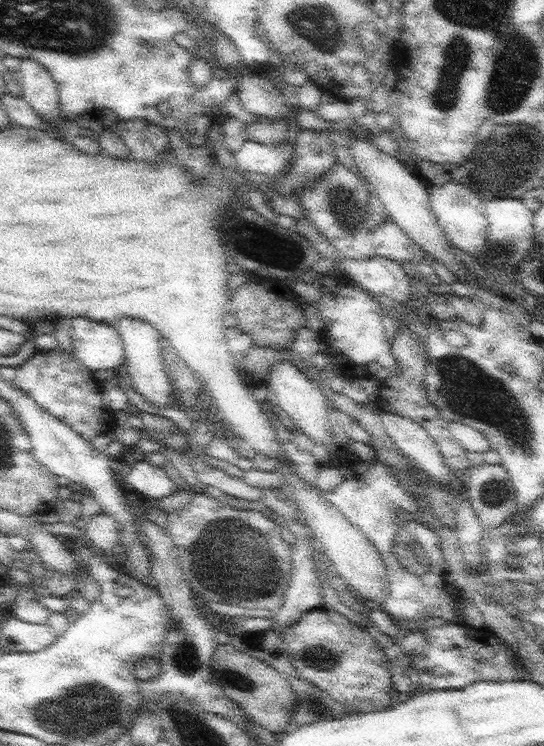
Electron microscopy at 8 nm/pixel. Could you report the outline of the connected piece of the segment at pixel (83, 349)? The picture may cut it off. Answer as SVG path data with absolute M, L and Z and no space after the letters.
M75 317L71 333L73 355L90 371L119 370L125 365L125 349L119 331L108 323Z

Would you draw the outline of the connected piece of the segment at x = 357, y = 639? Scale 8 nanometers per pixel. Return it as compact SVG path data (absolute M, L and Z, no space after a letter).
M320 604L304 612L304 616L300 616L300 620L294 626L286 629L283 639L294 667L300 671L303 678L314 682L322 690L328 692L336 702L344 705L345 713L367 713L390 708L390 692L394 690L392 663L388 661L378 640L372 637L366 628L350 621L333 608Z

